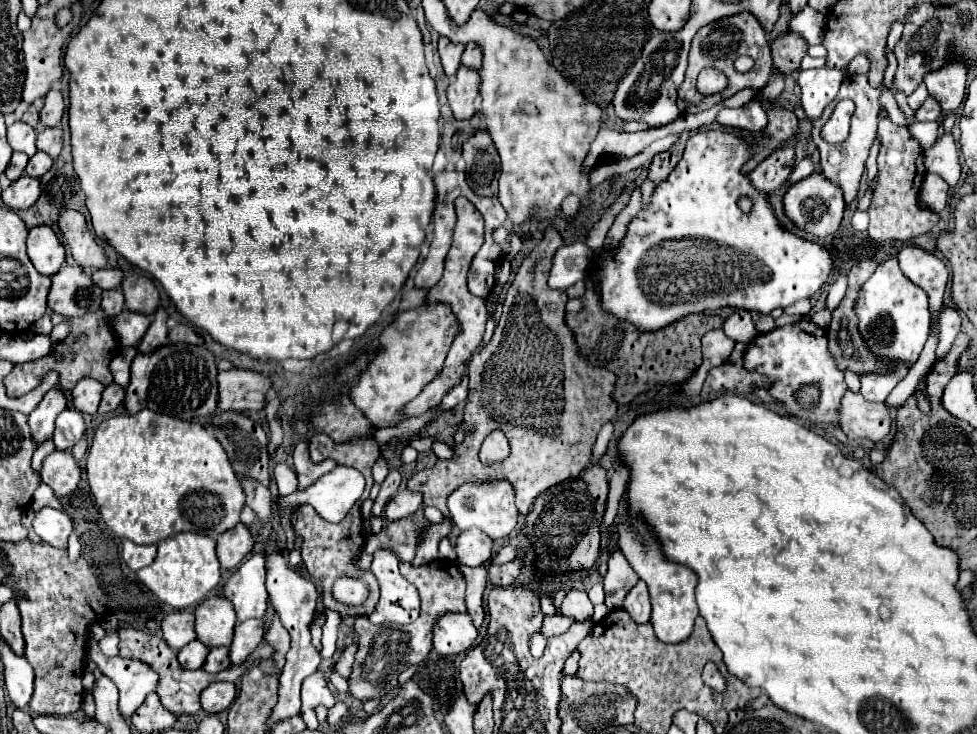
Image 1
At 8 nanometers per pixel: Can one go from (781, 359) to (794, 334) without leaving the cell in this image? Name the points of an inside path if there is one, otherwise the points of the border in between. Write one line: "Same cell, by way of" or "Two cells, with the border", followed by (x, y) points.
Same cell, by way of (790, 347)

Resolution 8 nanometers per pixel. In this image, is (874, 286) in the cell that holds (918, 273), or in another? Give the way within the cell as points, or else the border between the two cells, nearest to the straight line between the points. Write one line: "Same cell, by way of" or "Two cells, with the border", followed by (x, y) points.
Two cells, with the border (897, 257), (905, 277), (908, 277), (915, 285), (918, 285), (927, 292), (932, 318)

